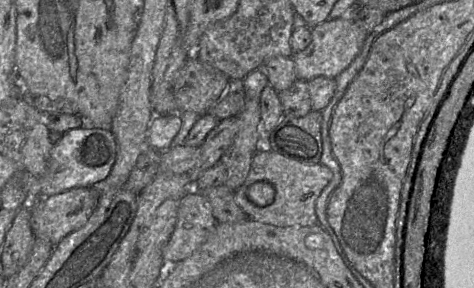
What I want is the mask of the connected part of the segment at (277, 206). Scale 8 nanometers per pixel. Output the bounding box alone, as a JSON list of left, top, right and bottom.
[235,150,331,227]

